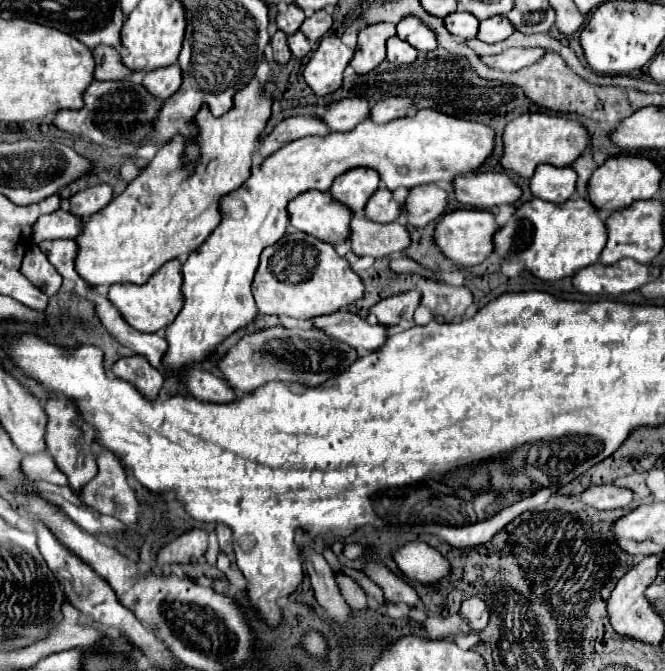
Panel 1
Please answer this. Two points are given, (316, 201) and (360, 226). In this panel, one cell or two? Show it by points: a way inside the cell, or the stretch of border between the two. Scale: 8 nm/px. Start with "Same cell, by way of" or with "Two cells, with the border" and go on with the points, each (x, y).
Two cells, with the border (348, 243), (349, 237), (351, 236), (350, 222), (351, 219), (354, 217), (354, 214)

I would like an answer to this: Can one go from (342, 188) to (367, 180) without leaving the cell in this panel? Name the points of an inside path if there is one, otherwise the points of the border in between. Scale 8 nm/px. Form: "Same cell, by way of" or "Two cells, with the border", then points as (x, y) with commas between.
Same cell, by way of (365, 182)

